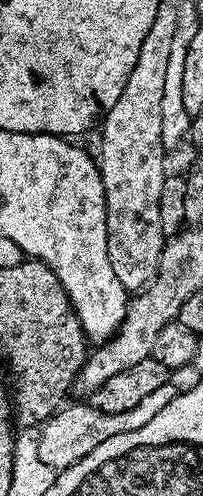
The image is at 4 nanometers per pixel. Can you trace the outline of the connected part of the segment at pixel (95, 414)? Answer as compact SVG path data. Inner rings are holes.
M168 381L161 385L161 389L148 393L141 405L136 405L134 409L125 413L98 411L87 401L79 401L83 403L75 403L72 407L64 405L42 424L39 433L41 461L45 461L45 465L49 465L56 473L61 472L69 465L81 461L89 453L93 453L93 449L97 449L101 441L109 441L109 437L117 437L117 433L129 433L133 429L141 429L141 425L149 425L149 421L153 421L153 417L157 417L157 413L161 413L161 409L165 409L165 405L169 405L169 401L173 401L176 394L174 382Z

